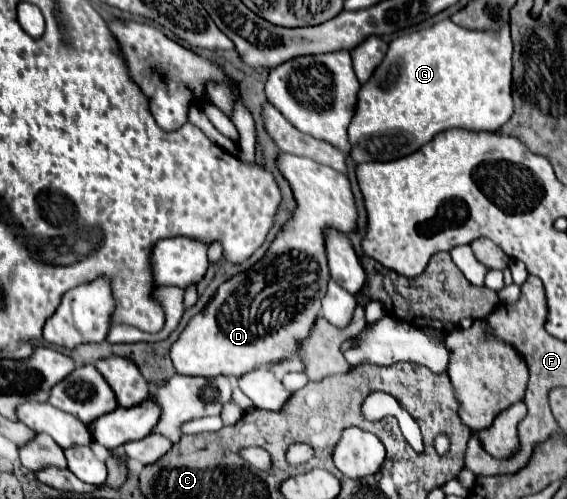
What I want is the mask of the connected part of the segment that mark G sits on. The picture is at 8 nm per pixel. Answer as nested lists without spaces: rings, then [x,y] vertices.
[[[444,19],[424,31],[416,31],[404,37],[396,37],[394,41],[390,41],[390,49],[384,57],[384,61],[376,67],[376,71],[372,73],[372,77],[360,87],[358,91],[358,105],[356,105],[356,113],[354,119],[348,127],[348,139],[350,139],[350,157],[356,165],[366,163],[366,161],[392,161],[392,159],[400,159],[406,157],[414,151],[418,151],[424,143],[428,143],[436,133],[446,131],[446,129],[468,129],[468,131],[496,131],[500,125],[504,125],[510,119],[510,113],[514,111],[512,105],[512,97],[510,97],[510,73],[512,73],[512,39],[510,39],[510,29],[500,29],[498,33],[482,33],[482,31],[470,31],[464,29],[456,23],[452,23],[450,19]]]

